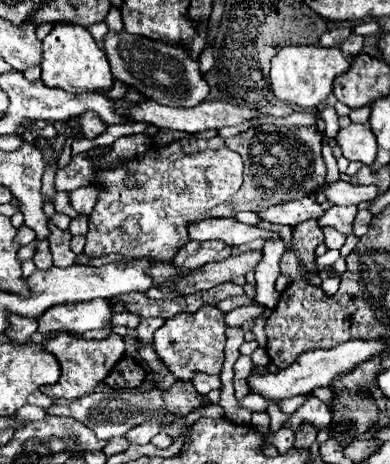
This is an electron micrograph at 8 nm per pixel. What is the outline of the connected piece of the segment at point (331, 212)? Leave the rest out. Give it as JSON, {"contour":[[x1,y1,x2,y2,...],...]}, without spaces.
{"contour":[[331,206,319,220,317,220,317,224,321,226,321,228,325,228,325,226,331,226,331,228,335,228,335,230,339,230,341,234,345,234,345,236,349,236,349,234,353,234,353,220,355,220,355,216,357,216,357,206]]}

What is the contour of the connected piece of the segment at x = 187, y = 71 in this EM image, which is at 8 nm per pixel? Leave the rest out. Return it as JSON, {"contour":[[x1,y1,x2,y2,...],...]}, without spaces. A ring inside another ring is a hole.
{"contour":[[107,32,103,38,103,50,111,64,113,76,125,84,131,84,137,92,143,92,149,100,167,106,197,106,209,94,209,86,199,72,199,62,189,56,183,46,163,44,123,32]]}

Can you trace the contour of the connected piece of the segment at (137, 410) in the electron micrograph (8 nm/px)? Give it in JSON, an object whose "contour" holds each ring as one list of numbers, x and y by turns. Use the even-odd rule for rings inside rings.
{"contour":[[151,388,145,392,141,392,141,390,109,390,109,392,87,394,79,400,73,400,71,404,55,402,49,408,45,408,45,412,49,416,71,416,71,418,83,422,87,428,91,428,101,440,109,440,115,436,125,436,137,424,163,412,163,398,161,398,159,388]]}

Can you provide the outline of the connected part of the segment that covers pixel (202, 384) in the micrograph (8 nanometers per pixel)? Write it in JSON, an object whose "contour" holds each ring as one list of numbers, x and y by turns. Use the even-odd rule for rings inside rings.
{"contour":[[197,374,193,378,193,386,199,394,209,394,211,390,221,390,221,380,219,376,207,376,207,374]]}

